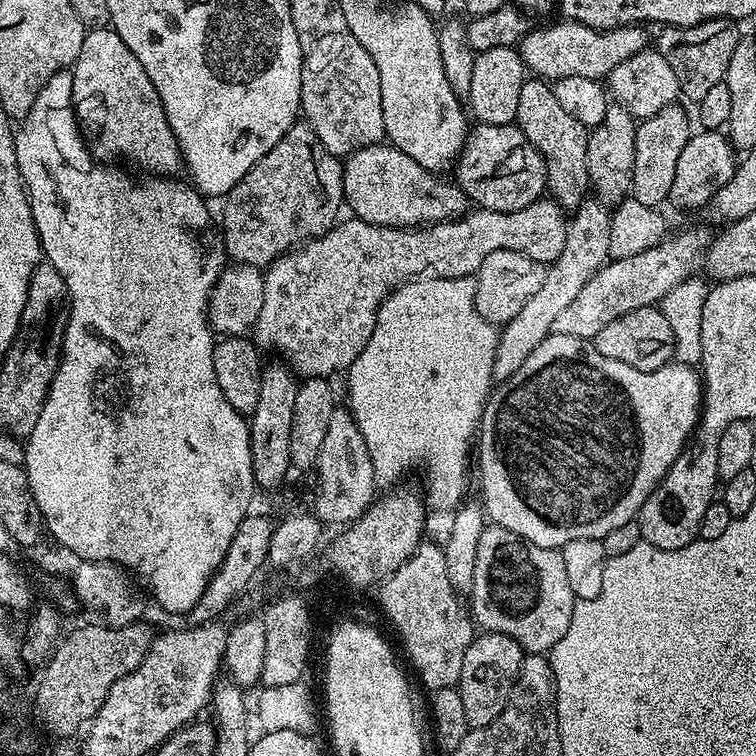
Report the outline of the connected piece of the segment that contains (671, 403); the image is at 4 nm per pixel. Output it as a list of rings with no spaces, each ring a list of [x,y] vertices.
[[[551,334],[541,342],[510,374],[508,380],[499,381],[491,389],[484,412],[478,421],[478,452],[480,448],[480,488],[484,491],[482,503],[491,523],[502,526],[514,534],[518,534],[526,542],[543,548],[561,549],[566,542],[574,542],[578,538],[594,538],[602,540],[604,536],[623,526],[626,522],[637,519],[640,508],[650,498],[650,494],[662,482],[662,478],[674,466],[678,454],[688,447],[700,420],[702,407],[702,376],[691,364],[669,362],[658,370],[634,370],[634,366],[626,366],[626,362],[614,362],[614,358],[606,358],[606,354],[598,354],[595,343],[570,338],[566,334]]]

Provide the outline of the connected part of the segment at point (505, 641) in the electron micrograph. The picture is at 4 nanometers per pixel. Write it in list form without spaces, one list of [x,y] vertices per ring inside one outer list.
[[[481,631],[473,635],[466,650],[466,658],[462,658],[462,674],[458,685],[469,729],[490,726],[490,722],[494,722],[494,718],[502,714],[512,687],[516,684],[525,655],[522,645],[506,634]]]

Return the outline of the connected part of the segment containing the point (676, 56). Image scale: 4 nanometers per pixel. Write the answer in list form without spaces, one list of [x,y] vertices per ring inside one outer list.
[[[727,18],[705,20],[703,24],[693,24],[690,28],[673,28],[664,26],[659,29],[660,37],[655,37],[654,48],[670,62],[670,70],[674,70],[674,78],[678,78],[680,96],[683,99],[698,102],[706,98],[706,93],[713,86],[723,84],[726,66],[730,66],[730,57],[734,54],[734,46],[738,46],[742,32],[737,25]]]

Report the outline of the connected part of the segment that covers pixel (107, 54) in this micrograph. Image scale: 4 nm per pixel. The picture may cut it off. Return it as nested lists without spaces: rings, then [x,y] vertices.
[[[89,28],[84,33],[82,50],[70,69],[72,73],[72,107],[76,113],[76,123],[82,129],[82,135],[95,159],[100,162],[112,162],[115,156],[125,156],[138,163],[152,174],[176,174],[181,171],[182,157],[180,147],[166,122],[166,110],[154,90],[154,82],[142,70],[142,62],[130,54],[130,46],[111,28]]]

